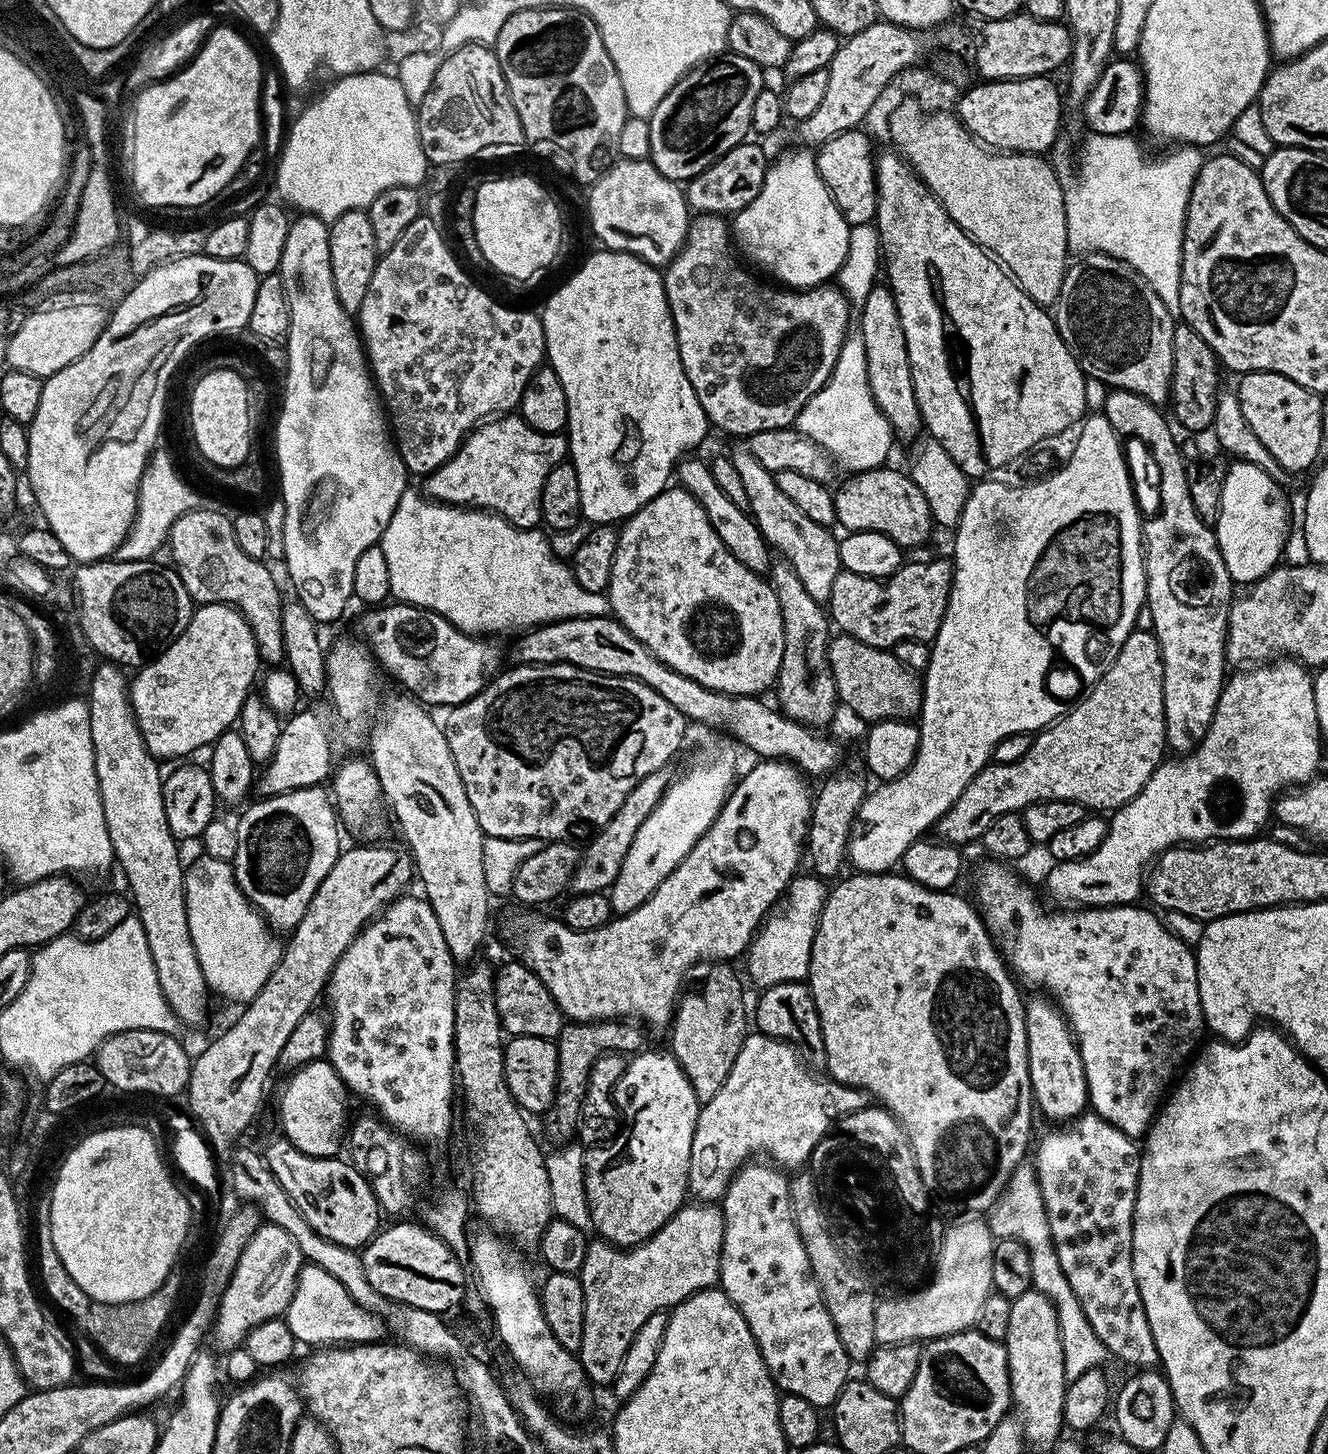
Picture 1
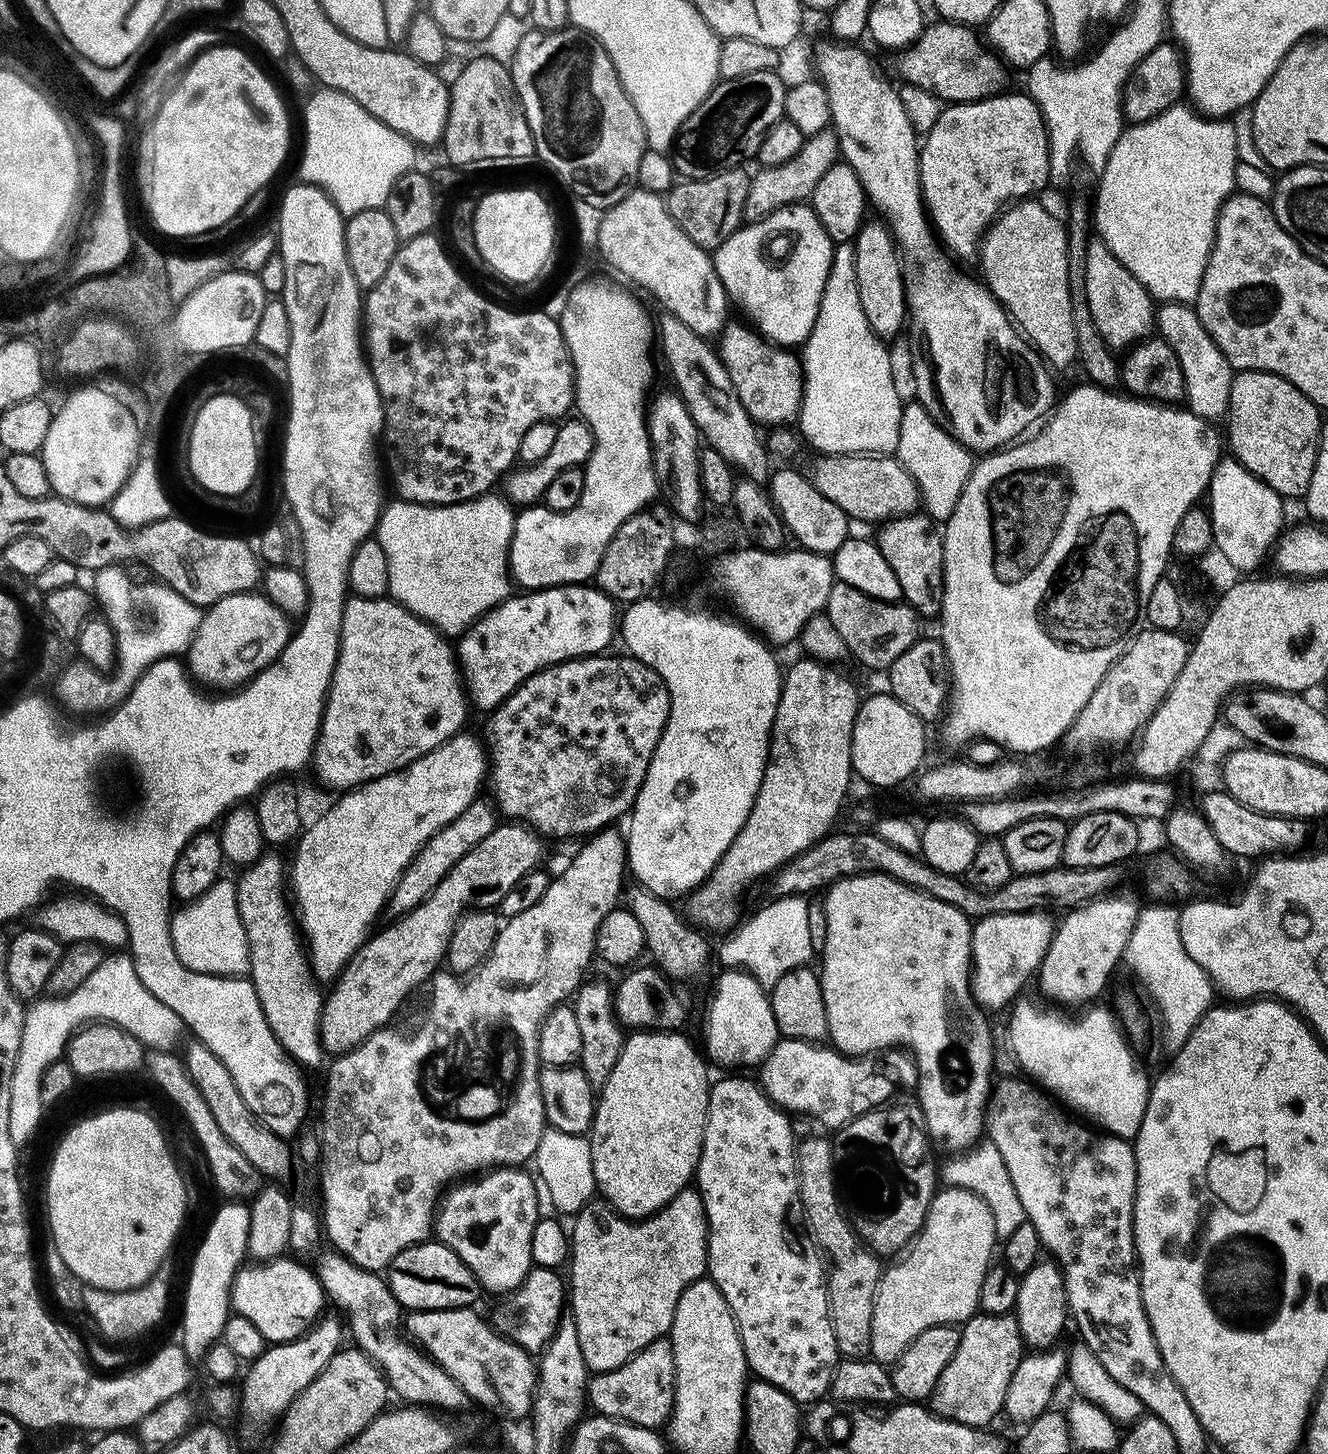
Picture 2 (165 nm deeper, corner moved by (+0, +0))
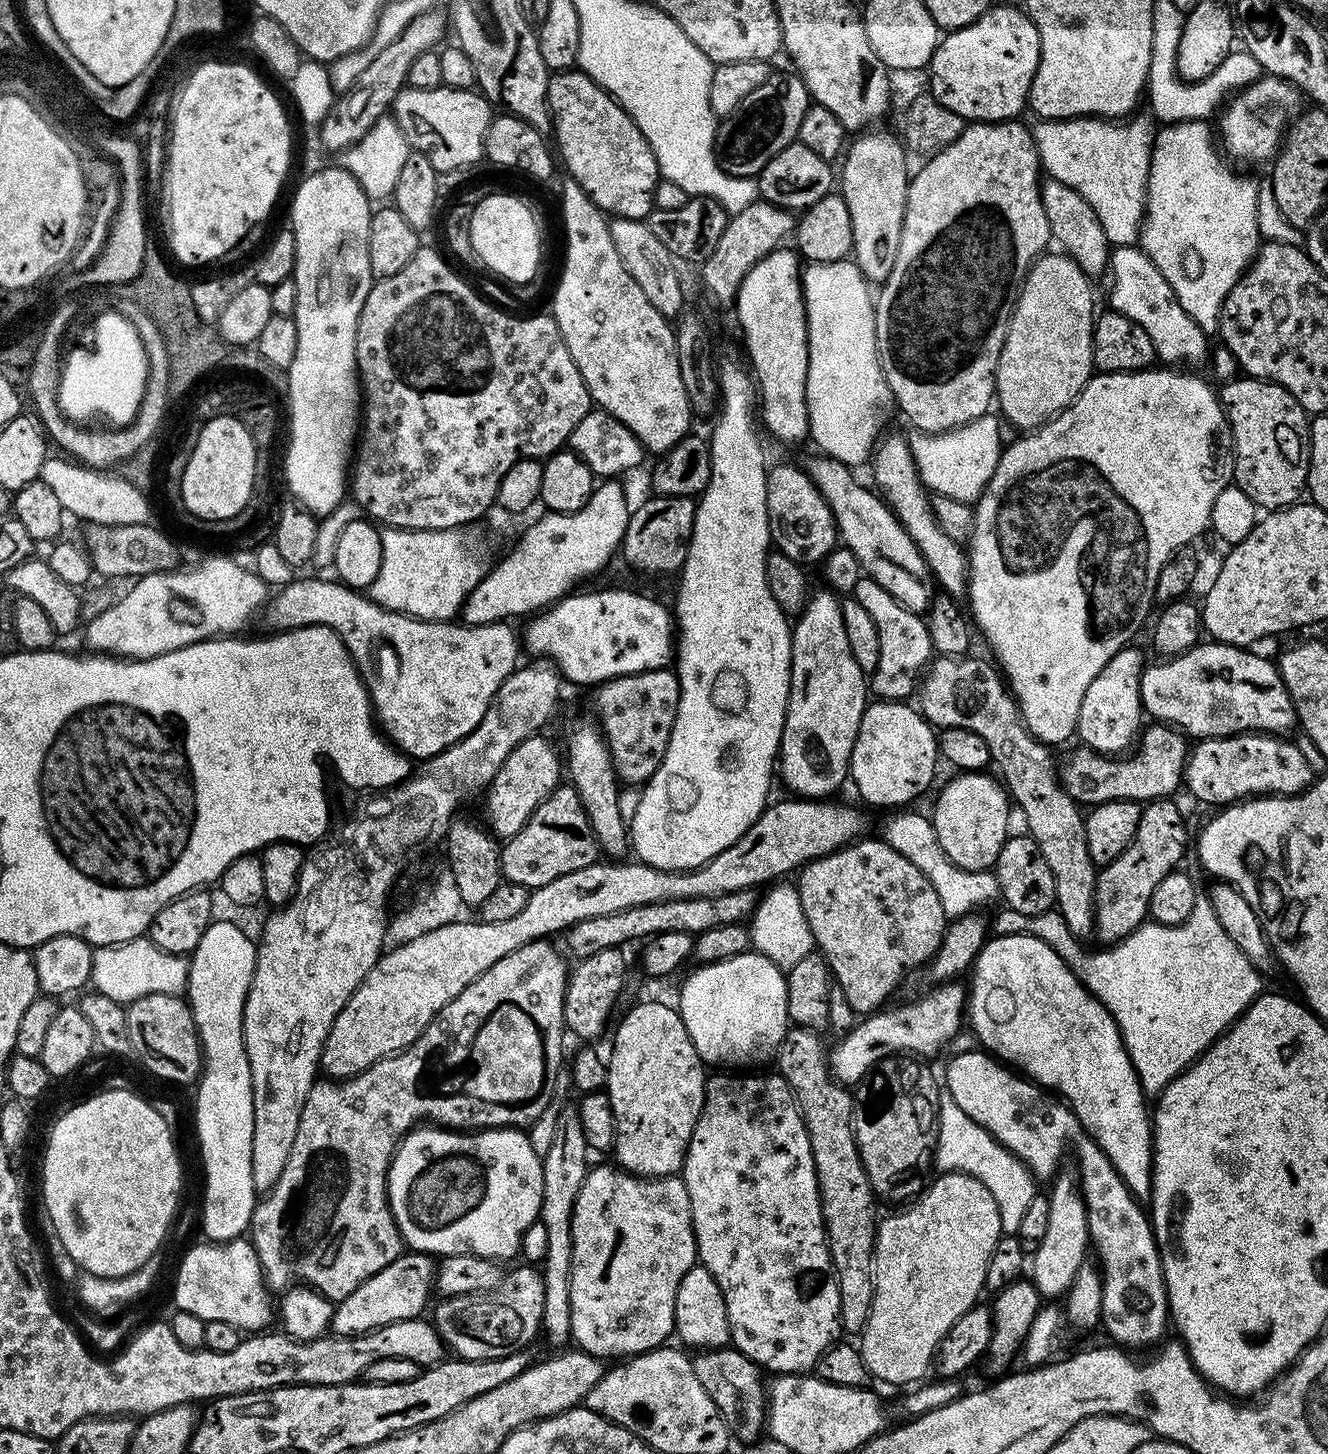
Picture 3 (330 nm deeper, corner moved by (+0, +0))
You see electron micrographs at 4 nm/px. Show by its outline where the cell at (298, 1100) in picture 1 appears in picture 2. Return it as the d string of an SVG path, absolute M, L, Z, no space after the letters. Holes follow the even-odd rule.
M184 968L183 970L177 972L173 971L170 973L166 977L166 982L168 985L166 986L165 992L152 990L154 998L158 998L158 1002L162 1002L164 1005L170 1006L170 1010L174 1010L174 1014L178 1014L181 1025L183 1025L187 1031L189 1028L189 1030L196 1035L193 1037L195 1037L199 1043L204 1044L208 1049L210 1049L212 1054L217 1055L217 1057L221 1059L222 1064L226 1066L226 1070L229 1071L230 1076L234 1079L234 1086L237 1087L238 1094L242 1095L243 1104L246 1105L247 1108L251 1110L251 1112L254 1113L254 1115L259 1118L259 1120L262 1121L268 1129L275 1132L276 1136L281 1136L284 1139L295 1137L301 1131L301 1128L303 1127L301 1124L308 1112L308 1090L305 1082L302 1080L303 1071L298 1063L291 1056L289 1056L285 1049L281 1046L280 1040L273 1034L272 1027L270 1027L269 1023L266 1022L265 1012L262 1010L261 1003L258 1002L258 994L257 991L254 990L251 979L244 976L216 976Z

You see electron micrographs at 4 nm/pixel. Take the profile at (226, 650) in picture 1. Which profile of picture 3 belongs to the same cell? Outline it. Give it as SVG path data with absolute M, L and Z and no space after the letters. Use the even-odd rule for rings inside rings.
M296 578L292 583L283 585L277 591L280 593L277 596L275 593L267 605L269 622L279 622L280 608L296 608L301 625L325 624L335 630L348 647L348 653L360 672L383 735L392 747L400 749L413 761L427 762L446 751L451 744L469 736L478 722L482 722L502 682L506 682L506 678L518 667L516 659L522 656L522 640L518 632L511 628L513 625L501 622L469 626L463 622L440 624L436 620L419 620L417 616L408 616L404 612L392 612L375 604L363 591L332 580Z

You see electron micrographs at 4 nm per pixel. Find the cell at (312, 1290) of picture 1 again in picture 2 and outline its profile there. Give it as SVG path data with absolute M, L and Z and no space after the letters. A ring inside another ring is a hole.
M288 1259L249 1263L241 1267L232 1283L231 1311L237 1316L248 1318L270 1344L284 1344L299 1339L325 1311L324 1287L316 1279L315 1271L311 1267L303 1268L296 1260Z

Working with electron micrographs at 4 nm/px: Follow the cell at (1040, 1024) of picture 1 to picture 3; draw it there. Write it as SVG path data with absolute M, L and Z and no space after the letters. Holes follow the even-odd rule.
M1172 798L1147 801L1141 807L1138 830L1130 846L1126 846L1114 862L1097 871L1092 904L1095 908L1094 936L1101 940L1101 945L1111 946L1117 940L1125 940L1139 924L1149 919L1151 895L1162 878L1170 875L1183 858L1184 847L1188 844L1188 828L1174 801Z

